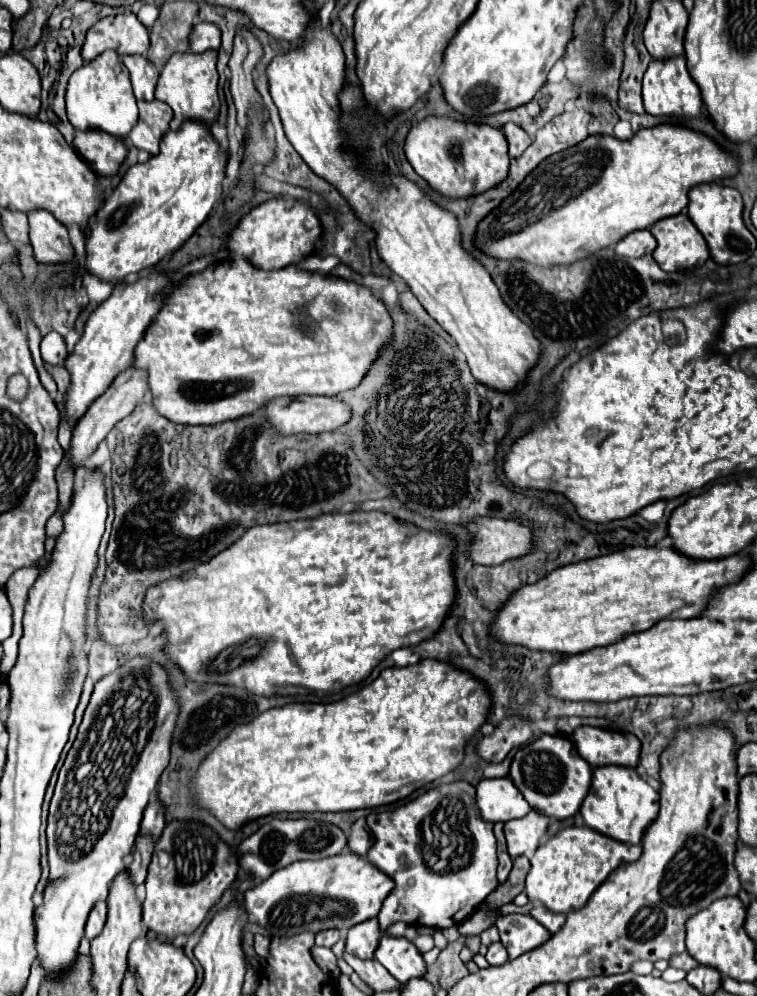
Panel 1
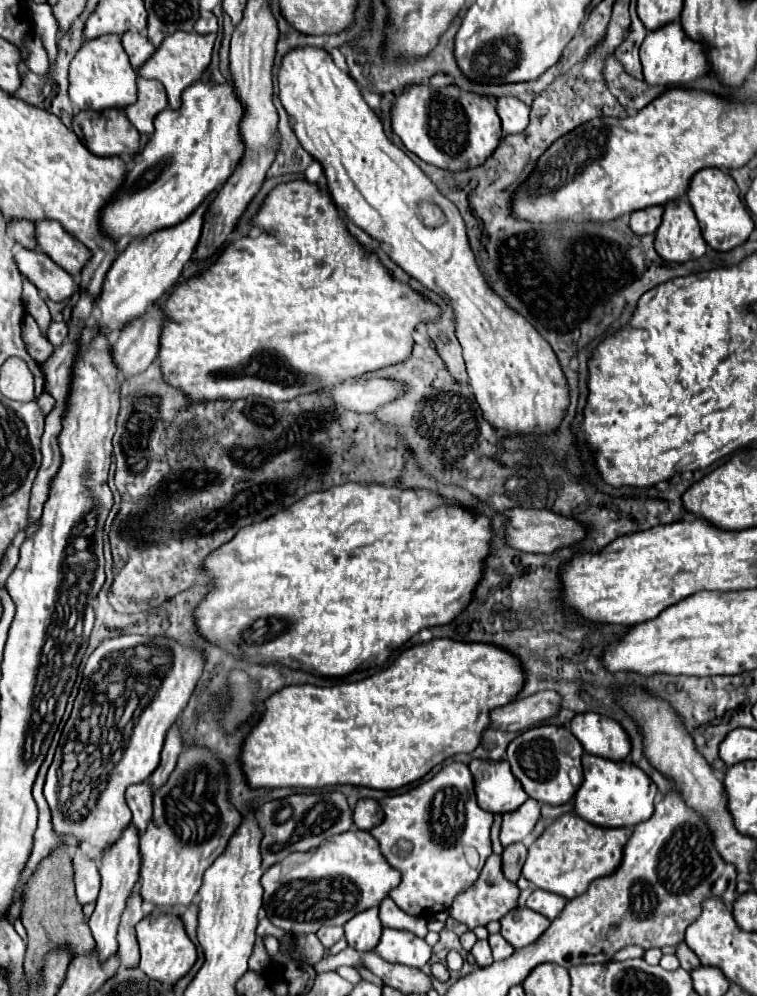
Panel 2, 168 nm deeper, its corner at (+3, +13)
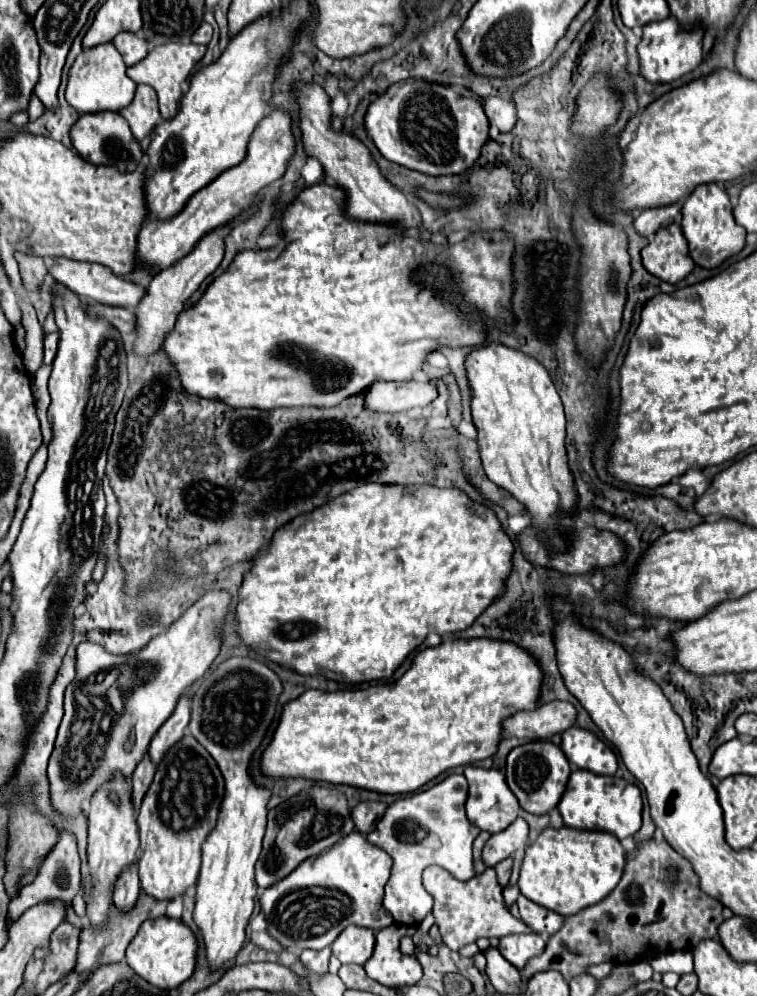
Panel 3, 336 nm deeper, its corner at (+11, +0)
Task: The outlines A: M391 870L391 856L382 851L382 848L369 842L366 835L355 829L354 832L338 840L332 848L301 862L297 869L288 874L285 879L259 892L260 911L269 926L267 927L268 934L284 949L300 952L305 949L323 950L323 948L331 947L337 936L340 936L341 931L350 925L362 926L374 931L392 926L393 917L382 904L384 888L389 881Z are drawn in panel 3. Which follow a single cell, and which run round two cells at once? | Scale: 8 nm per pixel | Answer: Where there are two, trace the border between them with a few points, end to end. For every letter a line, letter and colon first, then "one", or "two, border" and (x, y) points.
A: one

